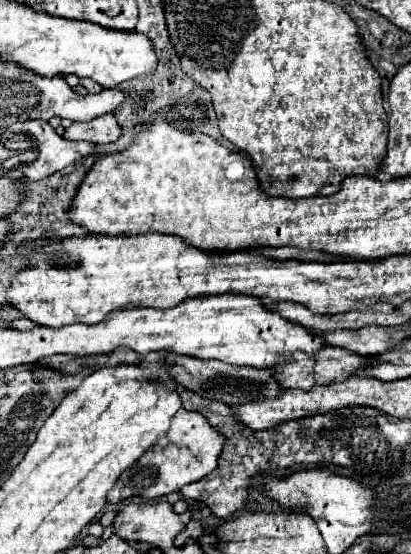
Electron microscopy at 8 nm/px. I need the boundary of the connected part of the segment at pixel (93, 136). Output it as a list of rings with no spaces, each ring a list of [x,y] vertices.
[[[114,113],[94,117],[90,121],[72,123],[70,129],[64,131],[66,139],[72,141],[88,141],[88,143],[112,143],[122,135],[122,127],[116,123]]]

